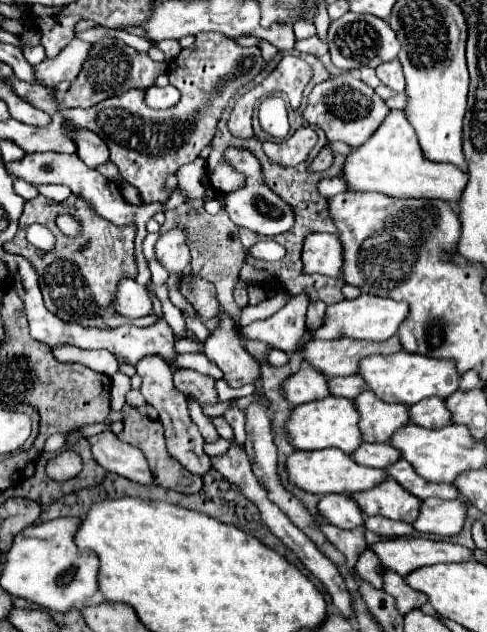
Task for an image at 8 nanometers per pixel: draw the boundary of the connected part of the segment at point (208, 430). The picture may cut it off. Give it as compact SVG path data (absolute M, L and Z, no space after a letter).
M188 399L188 411L190 411L192 421L198 425L198 429L200 429L200 433L202 433L202 437L204 437L206 443L214 443L214 441L220 439L220 435L218 435L214 423L202 413L202 409L198 407L198 403L194 403L194 401Z

